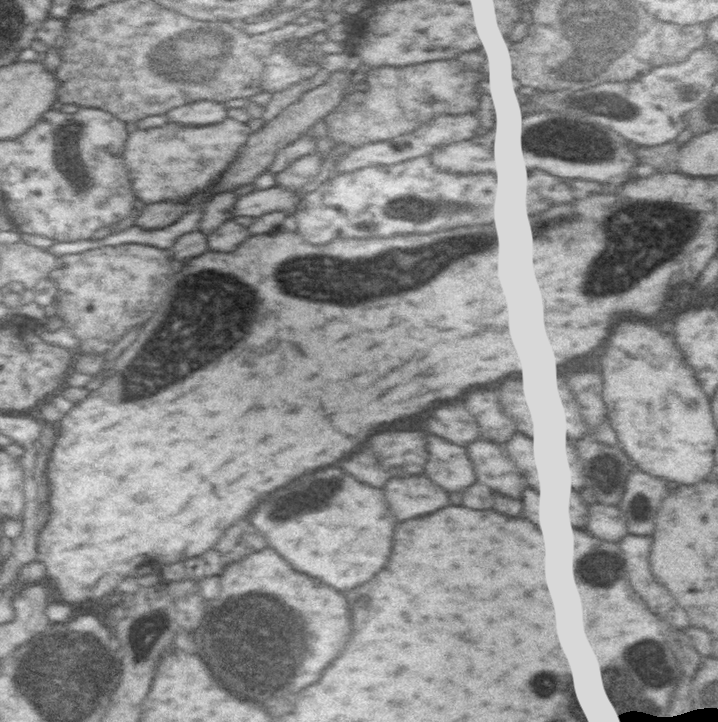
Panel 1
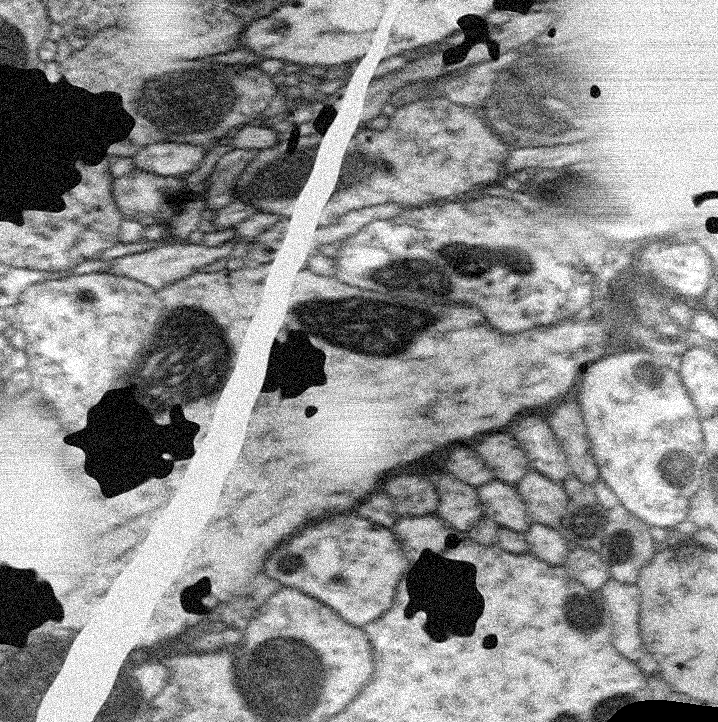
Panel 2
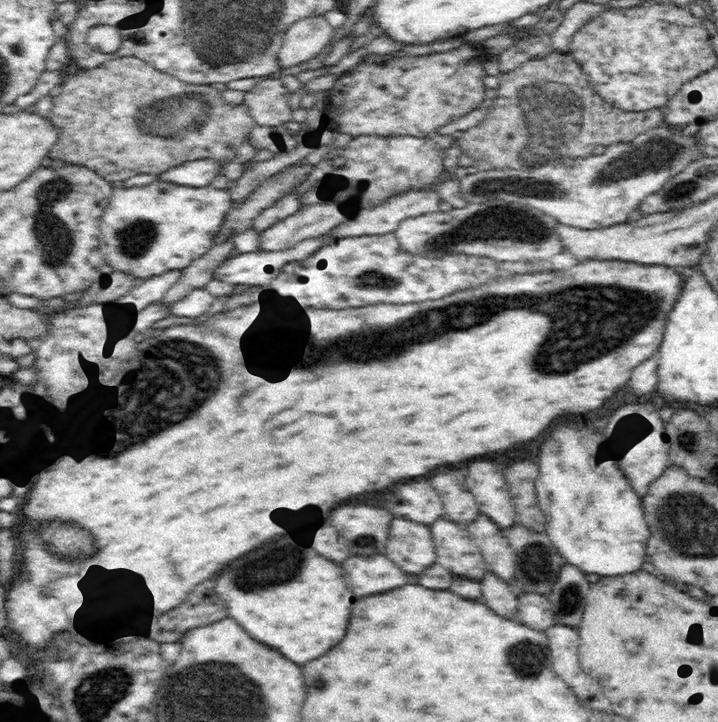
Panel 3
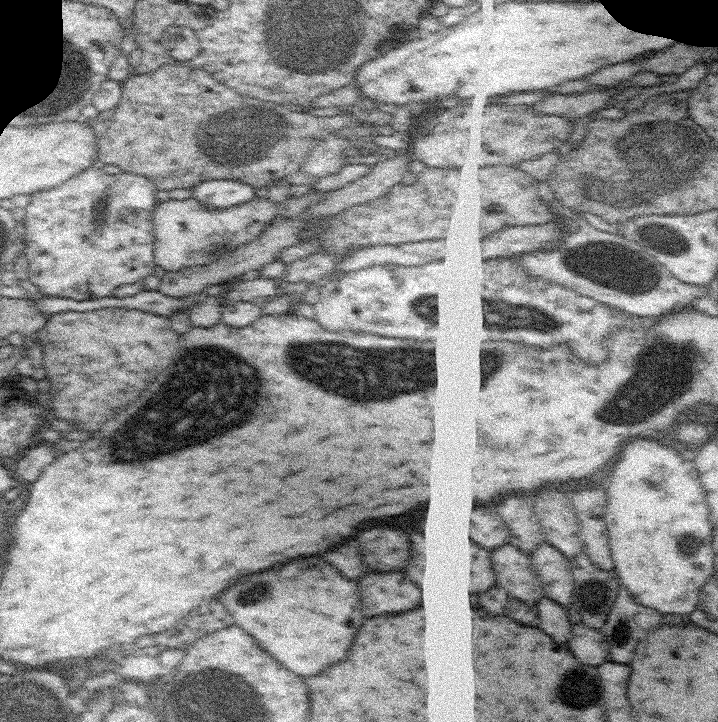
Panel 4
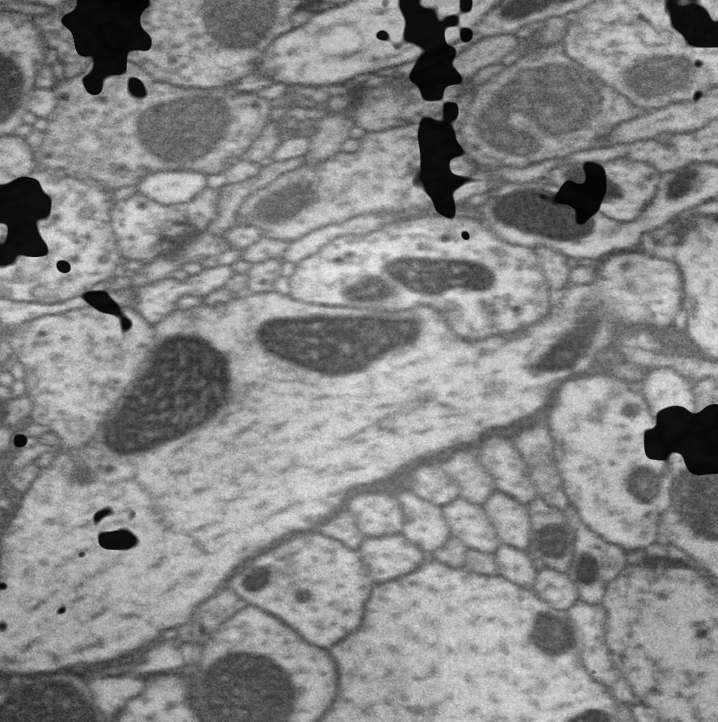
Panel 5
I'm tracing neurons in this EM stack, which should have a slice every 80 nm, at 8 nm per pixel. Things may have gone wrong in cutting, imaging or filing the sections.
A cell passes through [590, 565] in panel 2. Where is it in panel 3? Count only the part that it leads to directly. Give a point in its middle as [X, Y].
[536, 612]

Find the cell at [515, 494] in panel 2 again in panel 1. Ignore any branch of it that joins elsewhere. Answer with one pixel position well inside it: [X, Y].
[495, 469]

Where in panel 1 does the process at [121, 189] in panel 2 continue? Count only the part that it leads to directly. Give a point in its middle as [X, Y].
[170, 164]

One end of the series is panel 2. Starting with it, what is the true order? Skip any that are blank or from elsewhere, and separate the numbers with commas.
2, 5, 4, 1, 3

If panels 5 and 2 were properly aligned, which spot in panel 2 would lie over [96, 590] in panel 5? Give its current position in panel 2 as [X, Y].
[97, 556]

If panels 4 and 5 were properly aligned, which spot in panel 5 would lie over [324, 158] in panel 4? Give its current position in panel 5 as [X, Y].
[271, 137]

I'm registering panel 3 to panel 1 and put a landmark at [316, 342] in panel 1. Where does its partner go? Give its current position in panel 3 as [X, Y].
[279, 410]

